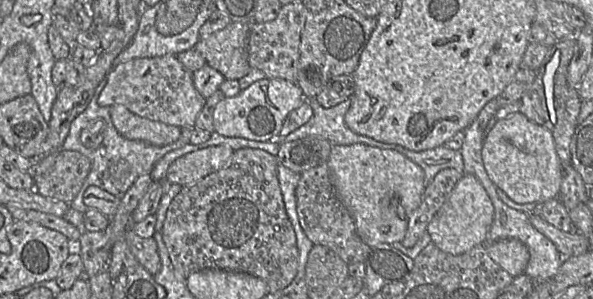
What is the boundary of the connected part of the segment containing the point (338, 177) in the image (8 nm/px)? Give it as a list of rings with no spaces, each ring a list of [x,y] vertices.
[[[363,143],[332,146],[327,164],[335,193],[353,218],[360,239],[369,247],[402,242],[409,218],[422,201],[426,186],[423,169],[396,150]]]

